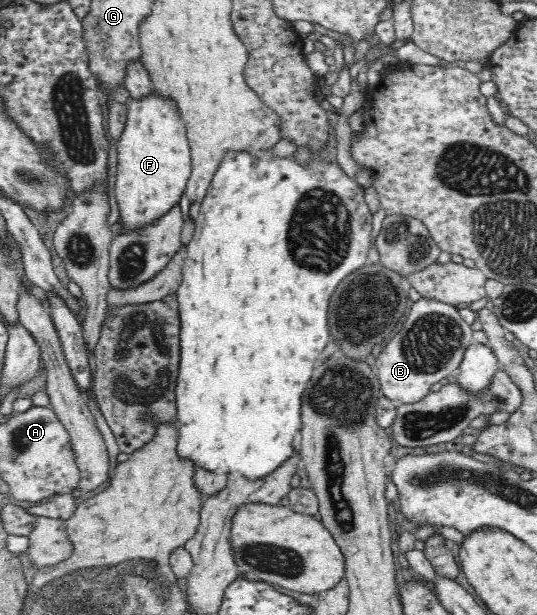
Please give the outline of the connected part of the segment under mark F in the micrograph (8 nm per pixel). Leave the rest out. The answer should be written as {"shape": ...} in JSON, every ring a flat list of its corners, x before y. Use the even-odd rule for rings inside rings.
{"shape":[[155,88,145,95,127,101,128,120,118,139,116,149,116,178,113,189,116,191,117,202,120,207,121,217,124,222,122,229,133,229,145,225,151,220,166,214,174,203,178,203,182,192,185,191,189,180,191,165,191,150,187,142,187,134,179,110,173,100,161,98]]}

